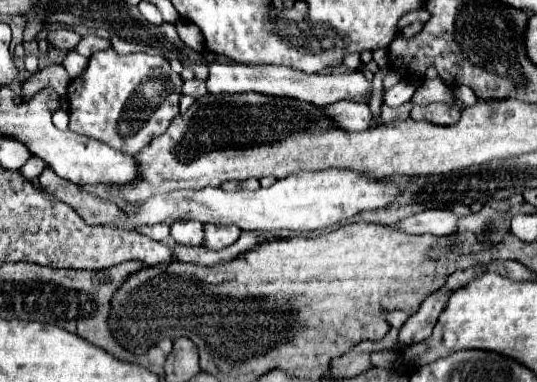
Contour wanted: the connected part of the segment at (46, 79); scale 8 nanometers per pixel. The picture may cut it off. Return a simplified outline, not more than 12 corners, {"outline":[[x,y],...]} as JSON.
{"outline":[[48,66],[22,82],[22,98],[40,90],[66,96],[70,76],[64,66]]}

